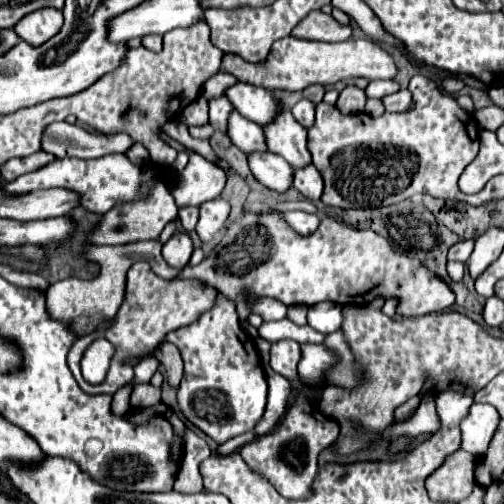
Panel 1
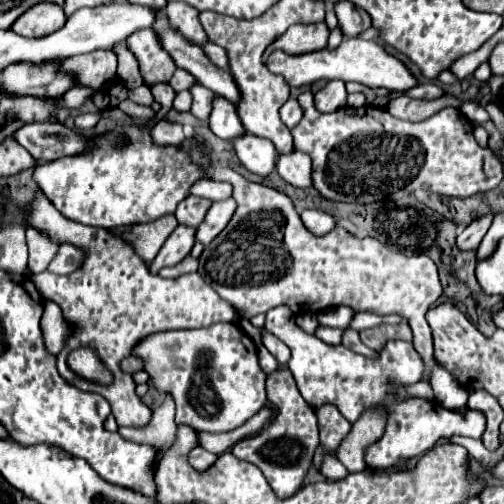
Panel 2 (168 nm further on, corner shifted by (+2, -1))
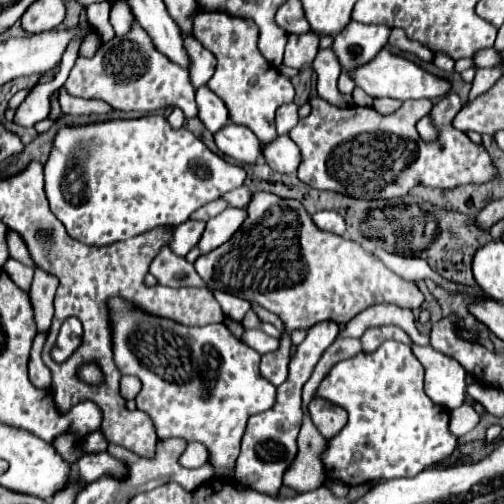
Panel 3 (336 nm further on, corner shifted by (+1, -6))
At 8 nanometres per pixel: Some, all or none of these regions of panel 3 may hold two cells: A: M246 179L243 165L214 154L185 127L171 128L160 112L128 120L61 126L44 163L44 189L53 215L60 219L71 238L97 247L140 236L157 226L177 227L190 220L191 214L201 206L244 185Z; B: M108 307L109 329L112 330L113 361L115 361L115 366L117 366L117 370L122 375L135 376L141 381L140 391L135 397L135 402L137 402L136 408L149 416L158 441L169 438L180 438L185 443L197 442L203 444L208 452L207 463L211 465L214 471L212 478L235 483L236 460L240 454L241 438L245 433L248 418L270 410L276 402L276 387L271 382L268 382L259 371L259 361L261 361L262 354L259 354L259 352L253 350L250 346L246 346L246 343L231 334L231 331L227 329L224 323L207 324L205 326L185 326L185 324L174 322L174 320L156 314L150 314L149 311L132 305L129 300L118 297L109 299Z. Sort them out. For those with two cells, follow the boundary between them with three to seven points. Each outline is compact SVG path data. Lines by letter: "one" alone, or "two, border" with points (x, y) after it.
A: one
B: one

